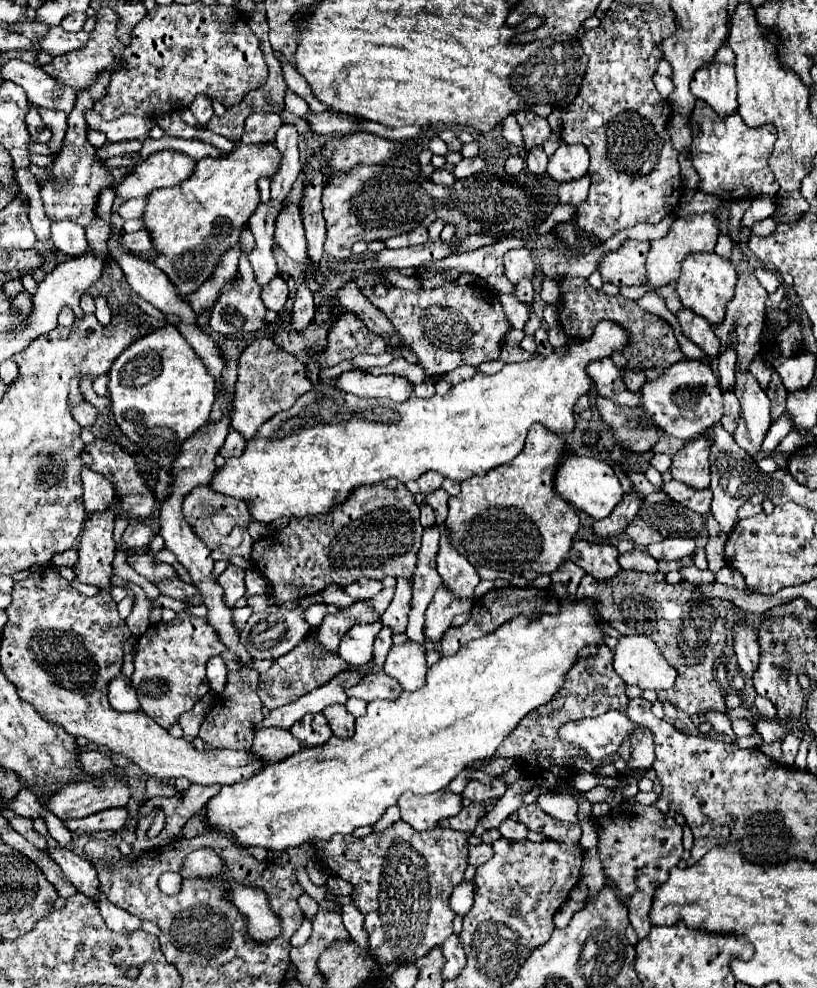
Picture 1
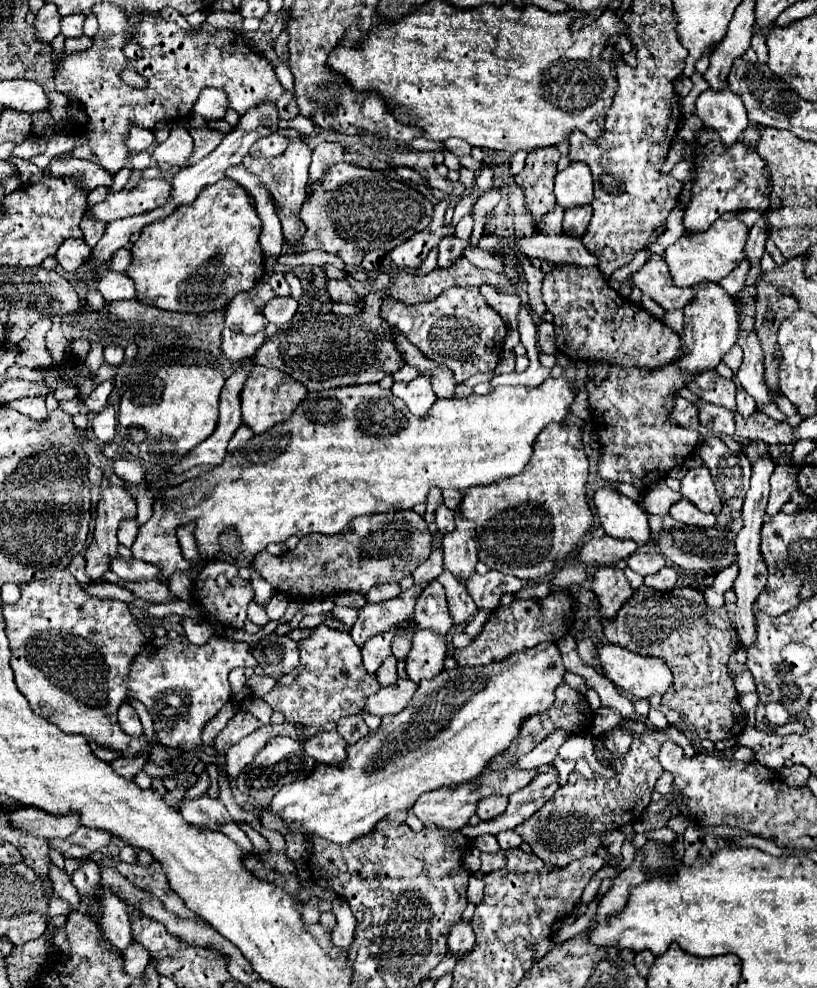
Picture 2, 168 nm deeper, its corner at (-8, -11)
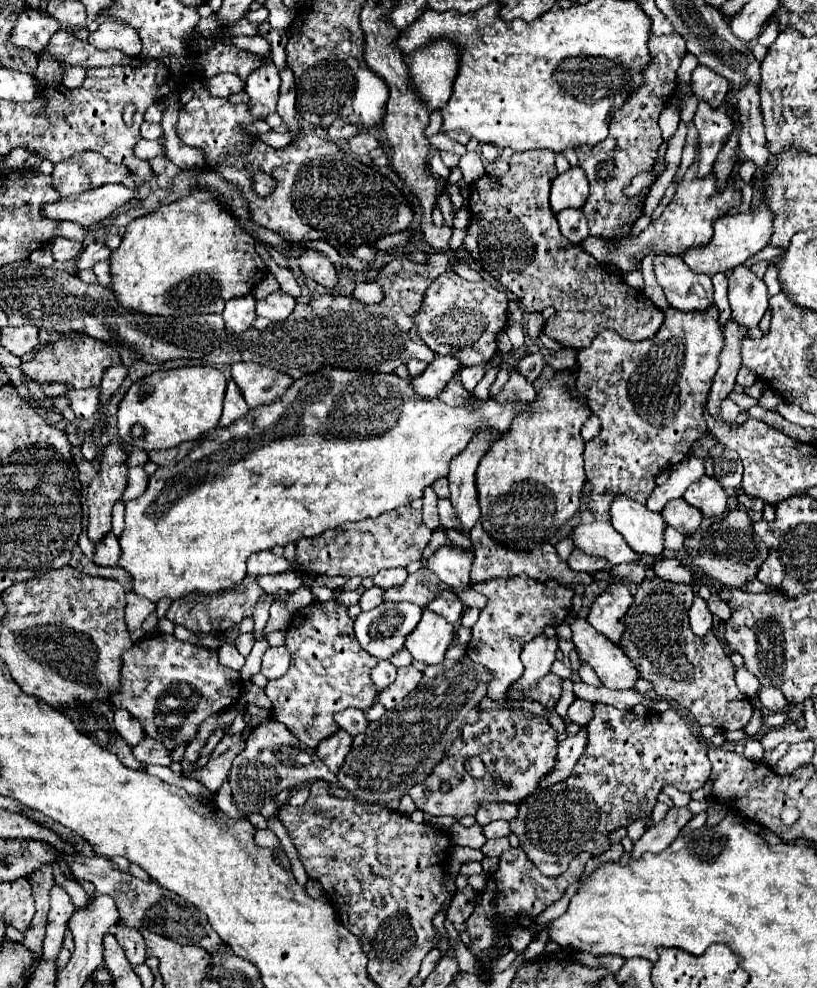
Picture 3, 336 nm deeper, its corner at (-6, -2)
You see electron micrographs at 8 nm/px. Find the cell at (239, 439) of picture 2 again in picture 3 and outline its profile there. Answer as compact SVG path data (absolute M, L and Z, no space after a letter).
M230 381L228 387L226 387L226 397L224 397L224 411L222 411L222 417L220 417L220 425L226 427L230 425L232 421L244 417L248 413L248 405L240 393L240 387Z

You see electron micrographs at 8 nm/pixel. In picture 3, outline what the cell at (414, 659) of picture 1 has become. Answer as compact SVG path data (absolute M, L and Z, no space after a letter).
M424 609L418 627L406 639L406 649L412 653L414 659L424 661L426 665L436 665L444 659L444 653L450 647L452 639L454 625L442 619L442 615Z

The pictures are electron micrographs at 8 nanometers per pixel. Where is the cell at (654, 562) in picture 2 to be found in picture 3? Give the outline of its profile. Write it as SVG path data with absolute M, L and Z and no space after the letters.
M594 521L594 523L576 523L568 533L576 549L582 549L588 555L604 557L612 565L620 563L646 563L642 555L636 555L622 535L608 523L608 521Z

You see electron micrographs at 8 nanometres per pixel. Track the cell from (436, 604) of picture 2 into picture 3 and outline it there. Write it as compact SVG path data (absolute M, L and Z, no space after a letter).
M440 591L440 593L438 593L438 599L430 601L430 603L426 605L426 609L430 609L430 611L442 615L448 623L456 623L456 621L460 619L460 615L464 613L462 601L458 599L458 595L450 593L450 591Z

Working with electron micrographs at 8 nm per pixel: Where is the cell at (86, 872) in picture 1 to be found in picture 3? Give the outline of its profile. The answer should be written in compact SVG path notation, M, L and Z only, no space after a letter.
M116 925L116 941L122 945L132 967L142 965L146 961L146 943L138 929L128 929L124 925Z

